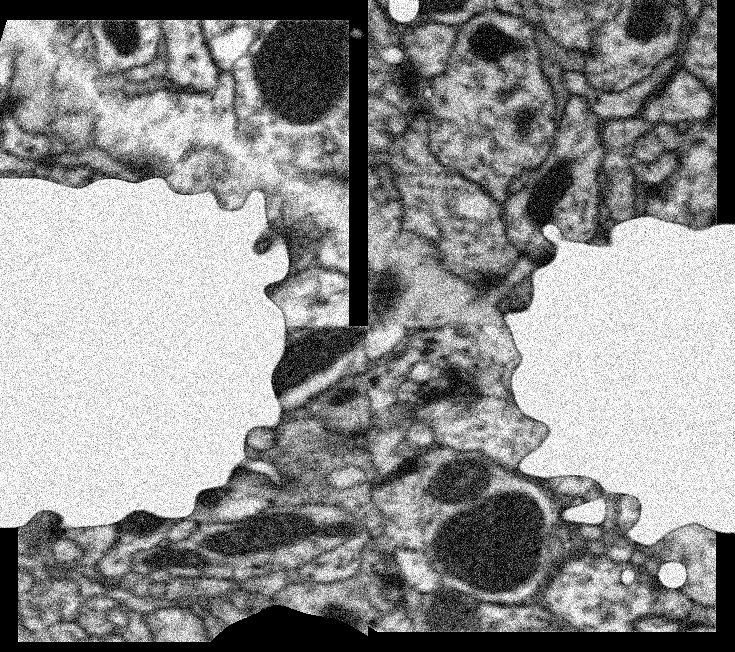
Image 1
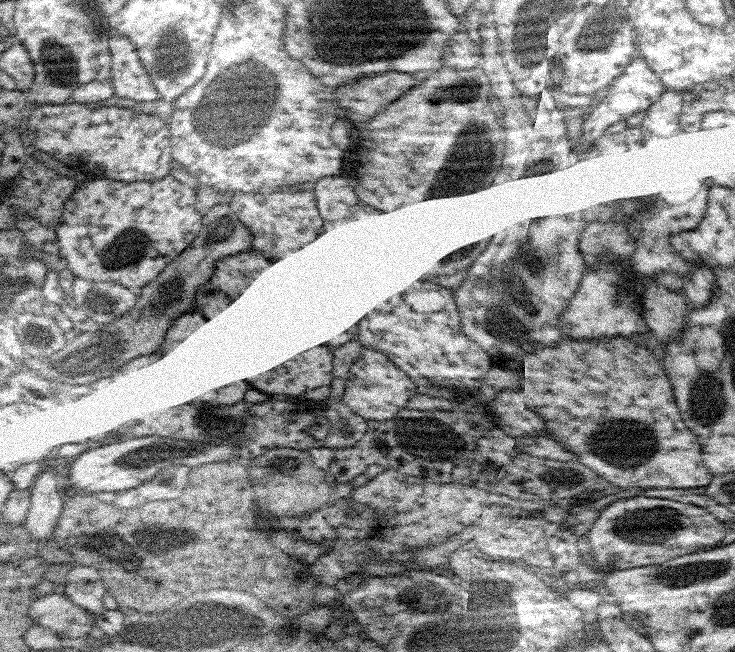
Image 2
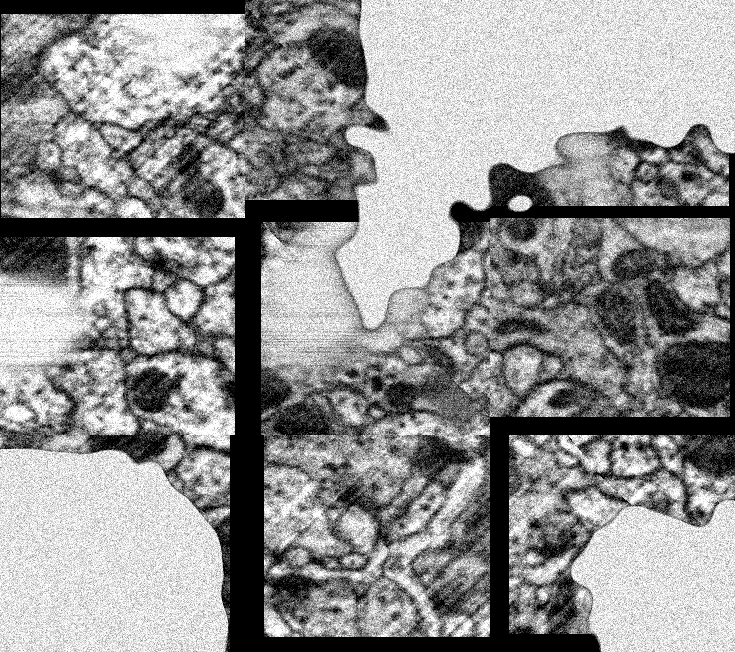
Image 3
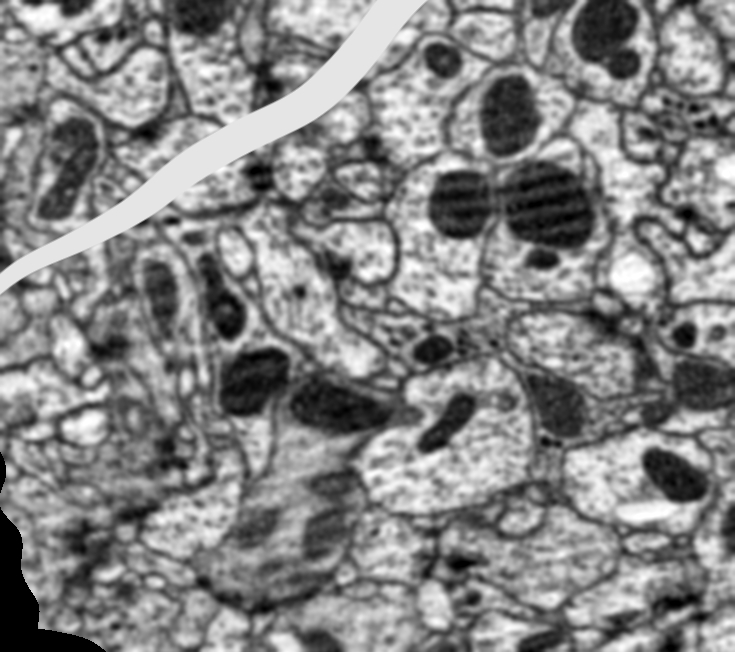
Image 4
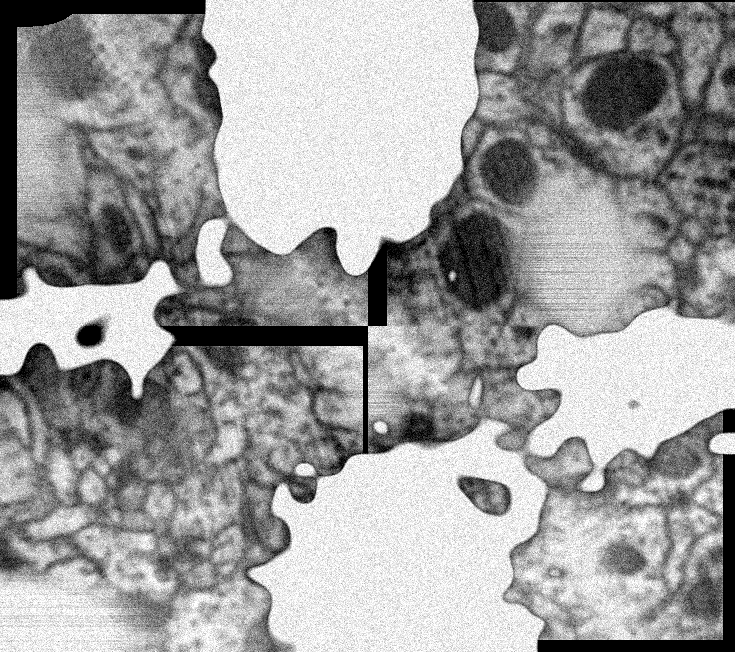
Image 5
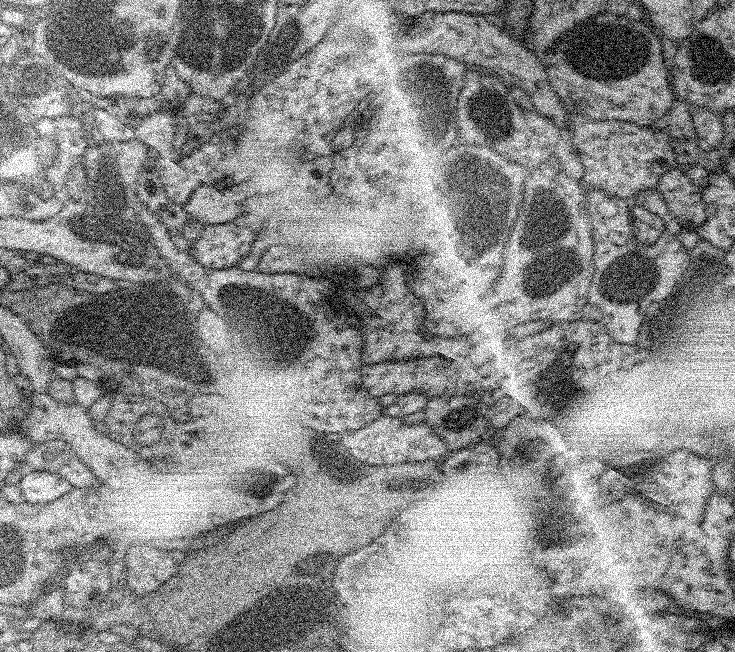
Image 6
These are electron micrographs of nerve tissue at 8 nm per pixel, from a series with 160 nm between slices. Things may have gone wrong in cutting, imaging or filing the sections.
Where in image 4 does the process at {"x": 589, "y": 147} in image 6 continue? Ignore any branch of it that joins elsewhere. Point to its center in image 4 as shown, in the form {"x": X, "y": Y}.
{"x": 643, "y": 140}

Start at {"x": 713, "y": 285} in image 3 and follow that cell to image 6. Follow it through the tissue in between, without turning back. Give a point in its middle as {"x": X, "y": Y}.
{"x": 214, "y": 332}

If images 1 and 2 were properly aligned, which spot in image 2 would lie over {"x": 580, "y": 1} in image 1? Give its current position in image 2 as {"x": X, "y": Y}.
{"x": 533, "y": 43}

